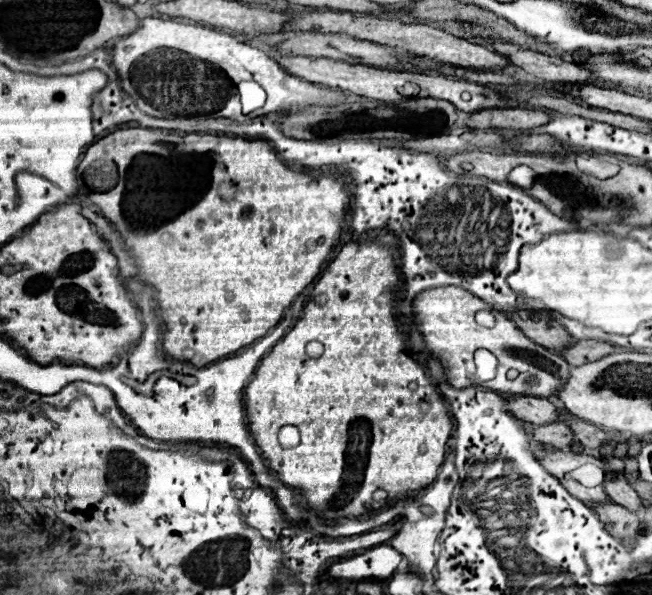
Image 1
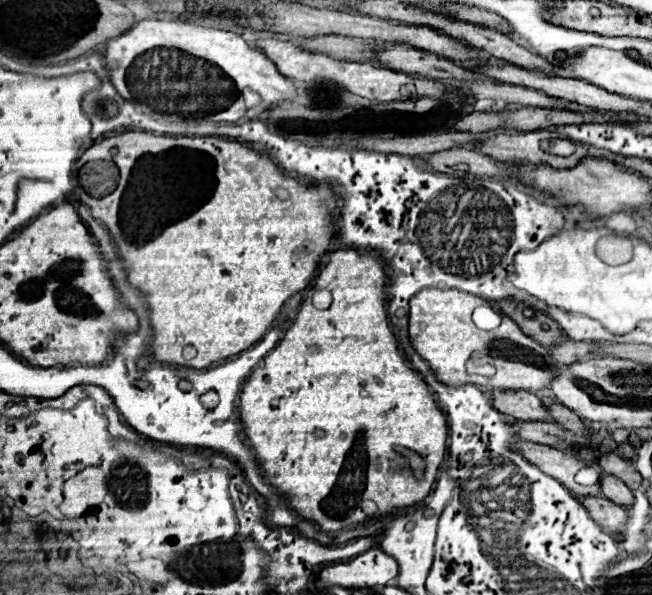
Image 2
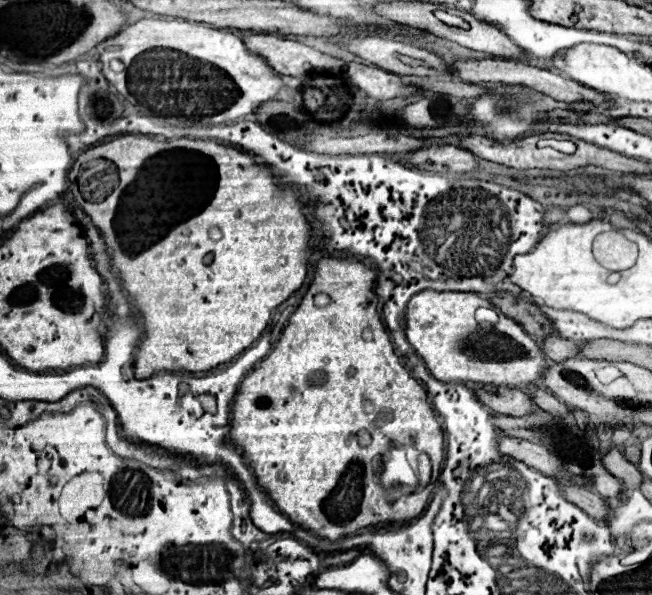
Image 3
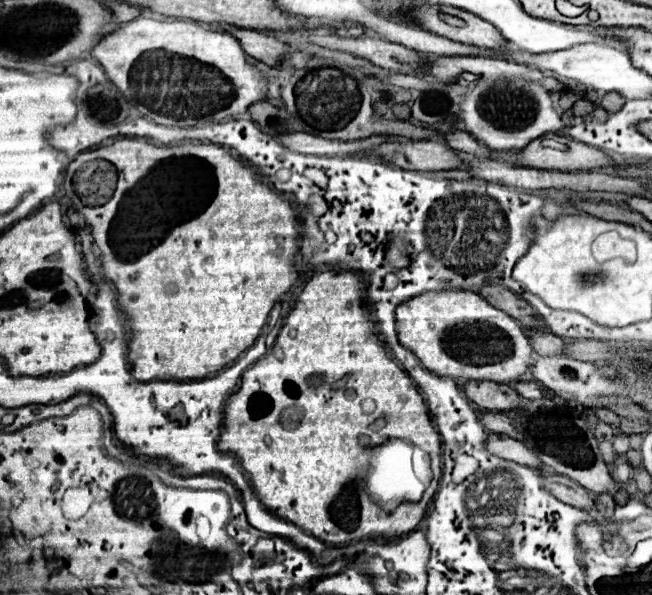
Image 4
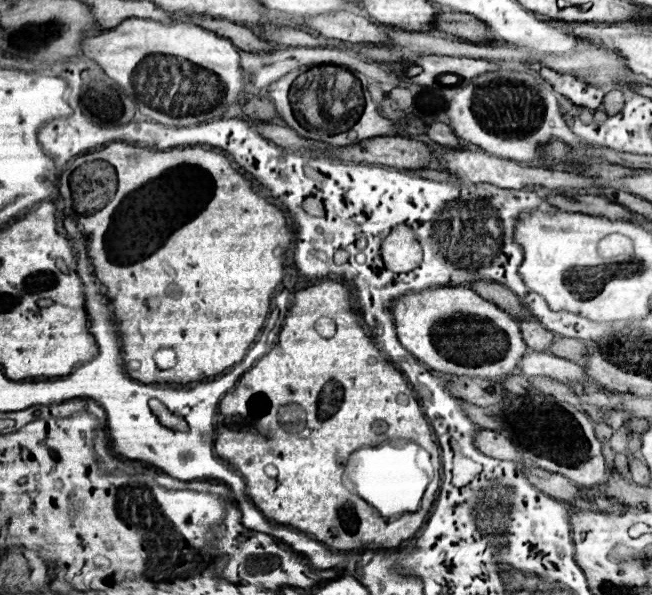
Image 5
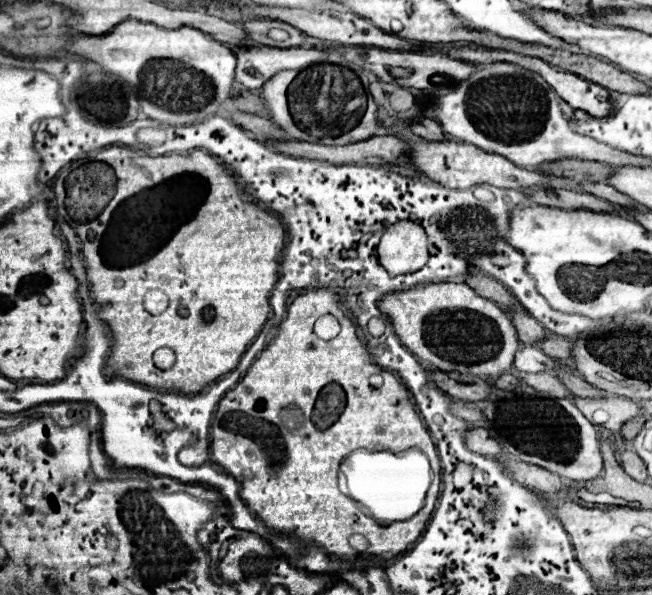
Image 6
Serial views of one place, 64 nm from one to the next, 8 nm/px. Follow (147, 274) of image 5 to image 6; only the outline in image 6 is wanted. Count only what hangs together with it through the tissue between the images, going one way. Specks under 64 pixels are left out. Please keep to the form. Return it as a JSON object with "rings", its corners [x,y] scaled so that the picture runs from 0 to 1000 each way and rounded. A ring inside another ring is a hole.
{"rings":[[[298,252],[285,262],[261,259],[236,266],[218,259],[218,276],[224,279],[224,316],[236,316],[279,292],[298,292],[319,306],[322,323],[310,353],[301,356],[301,366],[276,380],[255,413],[248,413],[230,437],[187,454],[166,450],[166,457],[135,457],[138,477],[181,477],[181,508],[169,508],[169,518],[153,521],[153,534],[166,545],[175,571],[172,602],[166,605],[163,625],[166,632],[178,625],[178,632],[227,645],[230,652],[304,659],[313,652],[313,645],[322,645],[359,618],[380,578],[387,578],[405,548],[414,524],[414,491],[426,474],[423,424],[436,417],[439,390],[433,370],[423,360],[399,350],[396,339],[380,339],[374,316],[359,303],[350,282],[334,272],[331,262],[322,262],[310,252]]]}

